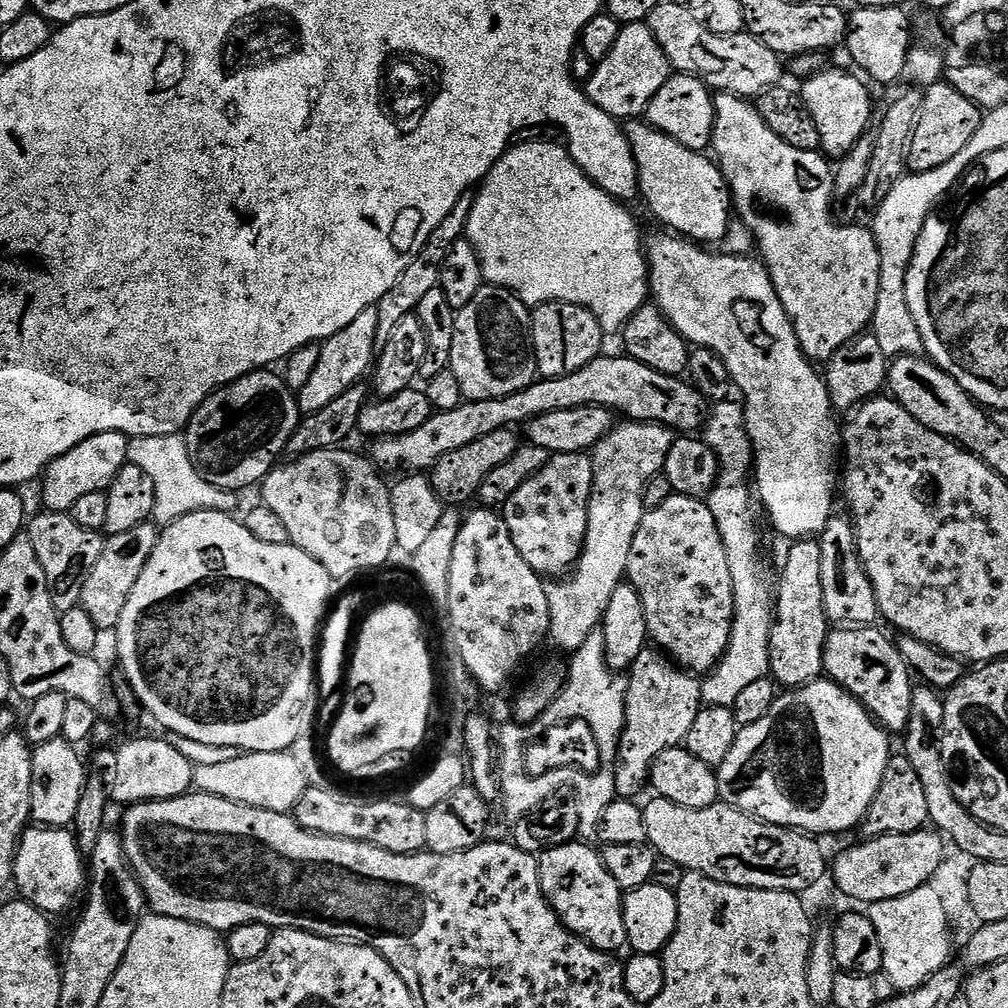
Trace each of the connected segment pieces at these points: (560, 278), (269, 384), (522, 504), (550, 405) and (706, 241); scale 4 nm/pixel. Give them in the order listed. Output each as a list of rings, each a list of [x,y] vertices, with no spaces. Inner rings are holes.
[[[528,140],[525,144],[518,144],[509,147],[504,157],[489,170],[475,193],[472,209],[470,210],[466,239],[474,246],[476,257],[480,260],[480,269],[484,272],[485,281],[497,288],[509,288],[511,292],[519,294],[524,303],[529,306],[563,302],[589,308],[598,318],[600,325],[604,327],[605,333],[623,333],[631,322],[632,316],[639,308],[644,307],[650,296],[650,273],[646,255],[646,240],[640,237],[639,222],[624,209],[627,207],[621,201],[615,200],[613,196],[600,188],[595,181],[580,169],[563,143],[551,144],[548,140]]]
[[[261,370],[238,378],[233,384],[227,384],[225,388],[212,393],[192,415],[192,421],[186,429],[188,449],[194,466],[202,478],[206,478],[206,482],[235,493],[251,484],[259,485],[281,459],[279,456],[283,454],[284,447],[287,449],[291,445],[292,436],[300,429],[300,402],[297,393],[288,387],[283,375],[276,373],[275,376],[274,373],[272,370]]]
[[[582,452],[555,453],[522,490],[502,509],[506,526],[522,558],[541,577],[560,578],[571,573],[584,548],[588,511],[592,505],[594,470],[591,455]]]
[[[601,354],[582,366],[582,370],[574,370],[574,374],[537,378],[533,384],[526,386],[526,390],[518,390],[518,394],[510,394],[506,398],[470,400],[454,410],[433,411],[430,419],[410,434],[379,437],[373,443],[376,445],[370,456],[384,470],[396,468],[399,464],[410,468],[406,470],[431,470],[438,458],[454,450],[462,450],[462,446],[470,446],[470,442],[478,442],[478,438],[486,438],[486,434],[494,434],[494,430],[512,428],[516,424],[524,426],[542,414],[582,406],[607,408],[616,414],[621,412],[624,415],[621,417],[629,421],[662,424],[680,434],[695,433],[692,432],[695,428],[703,429],[710,416],[710,401],[687,379],[667,376],[627,354]]]
[[[637,118],[631,121],[626,131],[630,150],[634,154],[636,163],[636,177],[640,179],[639,195],[642,200],[644,196],[649,210],[668,227],[665,229],[704,246],[719,245],[734,223],[732,194],[728,190],[728,184],[724,181],[724,173],[720,171],[719,163],[712,158],[707,160],[704,152],[695,152],[682,146],[682,142],[670,138],[664,132],[659,132],[643,119]]]

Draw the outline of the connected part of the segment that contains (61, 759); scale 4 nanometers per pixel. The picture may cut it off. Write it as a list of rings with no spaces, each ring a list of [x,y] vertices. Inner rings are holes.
[[[63,738],[35,745],[32,754],[32,814],[37,825],[46,828],[68,828],[78,814],[86,775],[81,749]]]

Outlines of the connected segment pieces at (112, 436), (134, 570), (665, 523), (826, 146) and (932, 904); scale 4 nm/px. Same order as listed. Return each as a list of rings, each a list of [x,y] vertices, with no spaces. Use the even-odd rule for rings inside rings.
[[[103,432],[94,434],[94,438],[86,438],[86,442],[78,442],[74,450],[66,450],[62,458],[56,458],[44,471],[44,505],[50,512],[71,513],[74,502],[85,494],[103,492],[118,478],[118,474],[128,463],[129,437],[123,432]]]
[[[149,522],[134,526],[134,530],[126,530],[126,534],[114,534],[105,539],[102,554],[94,570],[90,570],[90,578],[86,578],[86,586],[80,599],[84,612],[92,616],[97,629],[115,629],[116,623],[122,618],[122,612],[126,610],[134,586],[142,578],[142,572],[146,570],[146,564],[150,562],[150,556],[158,546],[161,535],[161,529],[155,523]]]
[[[670,494],[666,502],[657,508],[648,508],[644,513],[642,522],[638,526],[638,534],[634,534],[634,546],[630,546],[630,562],[628,563],[627,583],[633,584],[644,603],[646,626],[655,647],[668,653],[669,657],[681,668],[693,674],[708,674],[720,663],[724,651],[728,649],[732,634],[732,623],[736,618],[736,602],[734,600],[734,578],[730,574],[730,558],[726,556],[726,546],[722,542],[722,534],[718,530],[718,522],[714,522],[714,514],[710,506],[699,496],[681,496]]]
[[[828,66],[824,71],[807,77],[803,81],[804,88],[799,89],[806,110],[810,110],[810,118],[814,118],[814,126],[818,126],[821,149],[829,157],[847,156],[862,137],[870,132],[868,123],[872,120],[872,96],[868,93],[869,85],[855,71],[852,72]]]
[[[930,885],[918,887],[901,898],[874,903],[869,907],[868,915],[878,930],[879,942],[882,944],[884,972],[898,992],[917,989],[949,963],[952,925],[941,897]]]

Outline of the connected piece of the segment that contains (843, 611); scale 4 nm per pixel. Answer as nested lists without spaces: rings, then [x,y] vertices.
[[[833,515],[818,539],[822,550],[822,596],[829,621],[836,626],[875,625],[881,619],[880,607],[856,545],[855,524],[847,515]]]

